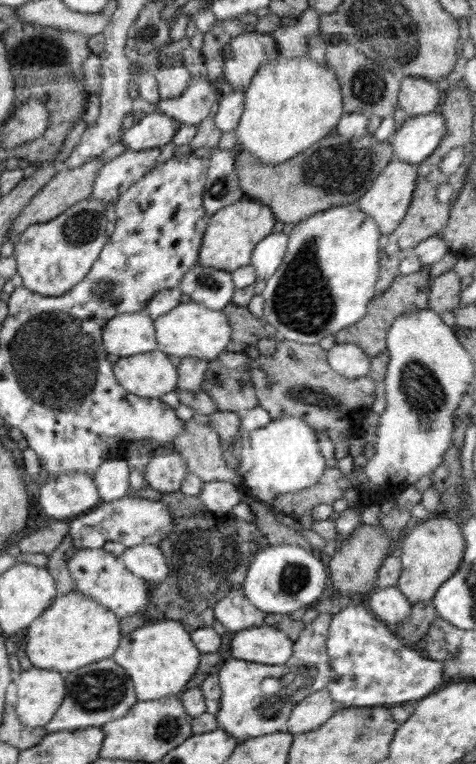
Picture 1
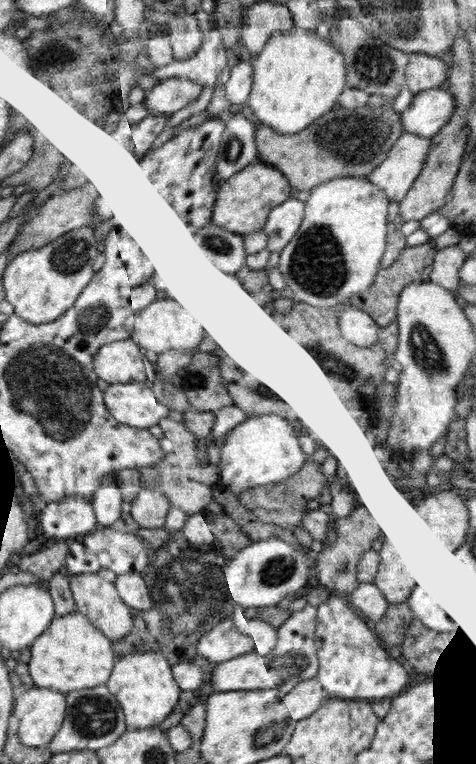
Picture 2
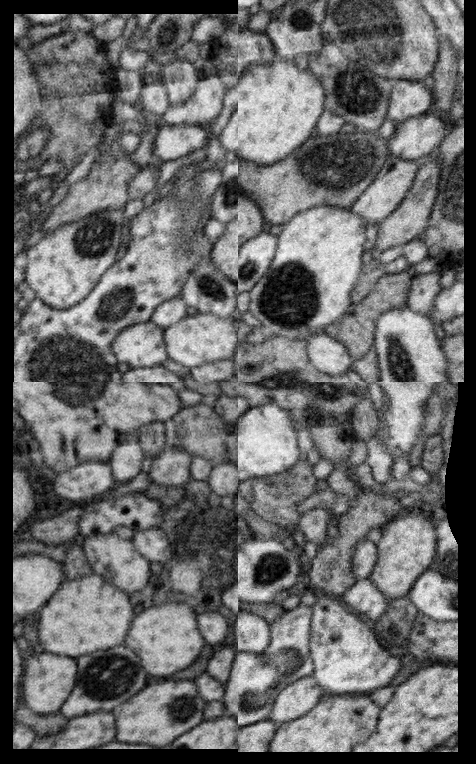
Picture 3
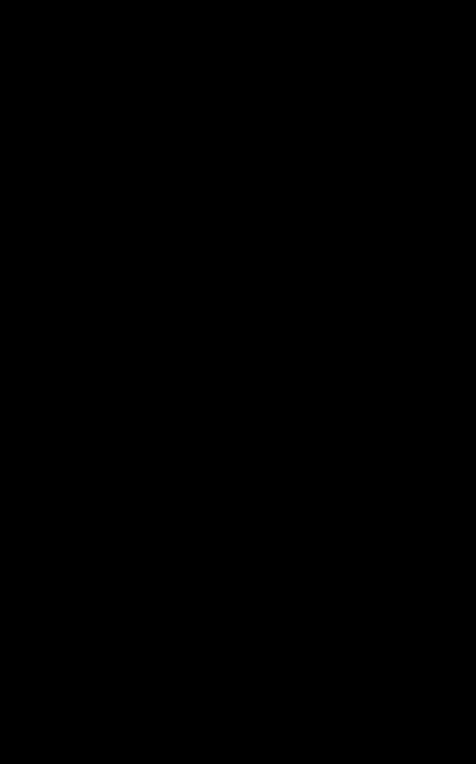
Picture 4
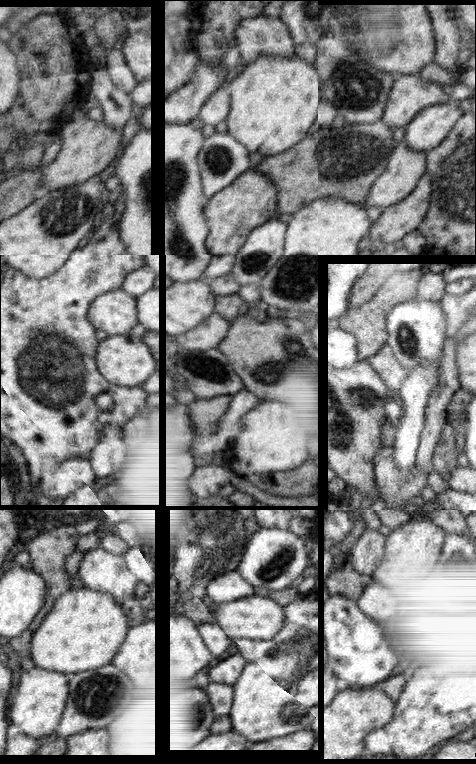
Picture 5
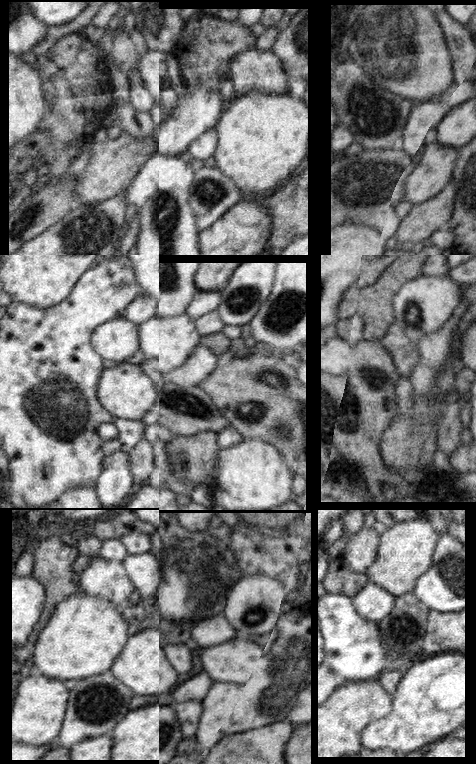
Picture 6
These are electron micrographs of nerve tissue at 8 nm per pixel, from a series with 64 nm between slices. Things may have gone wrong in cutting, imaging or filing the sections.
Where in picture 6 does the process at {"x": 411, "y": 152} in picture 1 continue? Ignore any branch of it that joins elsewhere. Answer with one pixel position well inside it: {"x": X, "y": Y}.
{"x": 463, "y": 122}

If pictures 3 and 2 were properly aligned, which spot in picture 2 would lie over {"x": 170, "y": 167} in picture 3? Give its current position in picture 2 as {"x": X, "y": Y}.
{"x": 171, "y": 119}

